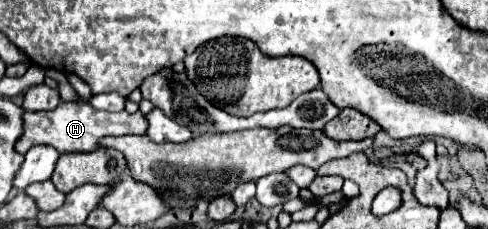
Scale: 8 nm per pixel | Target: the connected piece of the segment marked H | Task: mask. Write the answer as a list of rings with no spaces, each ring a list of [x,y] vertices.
[[[60,102],[54,110],[48,112],[24,112],[22,116],[22,136],[16,140],[16,152],[26,154],[30,146],[46,144],[56,148],[60,154],[68,152],[92,152],[98,148],[98,140],[104,136],[124,136],[124,134],[144,134],[146,118],[142,112],[128,114],[122,112],[102,112],[92,108],[86,102]]]

